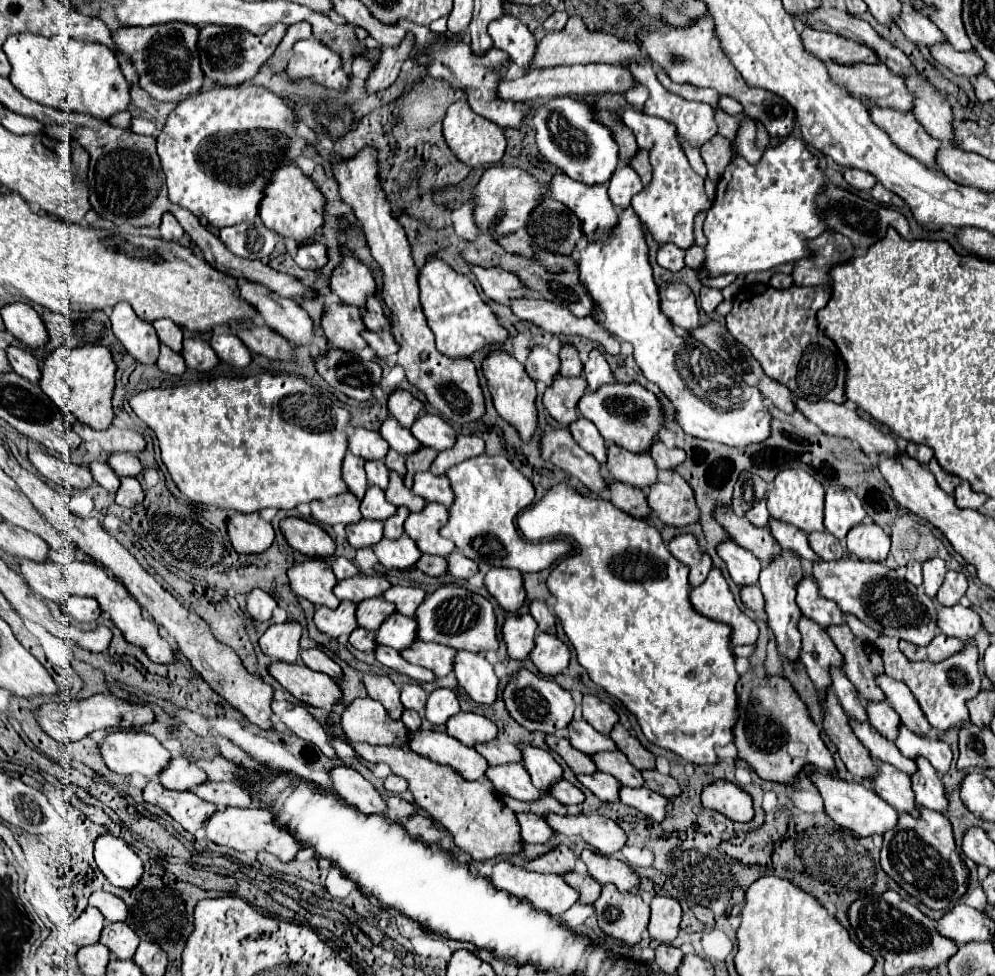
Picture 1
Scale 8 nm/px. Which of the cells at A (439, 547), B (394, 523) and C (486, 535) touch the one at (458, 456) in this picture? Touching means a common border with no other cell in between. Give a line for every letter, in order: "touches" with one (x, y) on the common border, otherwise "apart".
A: apart
B: apart
C: touches (463, 462)

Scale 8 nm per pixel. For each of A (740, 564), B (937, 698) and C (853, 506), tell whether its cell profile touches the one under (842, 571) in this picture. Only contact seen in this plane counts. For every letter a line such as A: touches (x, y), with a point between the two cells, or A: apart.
A: apart
B: touches (889, 636)
C: apart

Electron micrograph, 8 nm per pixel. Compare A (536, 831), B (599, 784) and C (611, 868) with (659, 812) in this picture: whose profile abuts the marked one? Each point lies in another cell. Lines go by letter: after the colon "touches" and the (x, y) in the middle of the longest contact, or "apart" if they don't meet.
A: apart
B: touches (618, 794)
C: apart

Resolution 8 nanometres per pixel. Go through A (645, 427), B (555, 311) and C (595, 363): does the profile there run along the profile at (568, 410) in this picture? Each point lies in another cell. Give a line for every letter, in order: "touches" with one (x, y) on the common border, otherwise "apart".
A: touches (578, 403)
B: apart
C: touches (586, 382)

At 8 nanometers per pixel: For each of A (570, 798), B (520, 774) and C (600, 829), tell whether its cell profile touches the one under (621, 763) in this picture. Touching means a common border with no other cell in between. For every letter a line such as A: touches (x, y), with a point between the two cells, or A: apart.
A: apart
B: apart
C: apart

